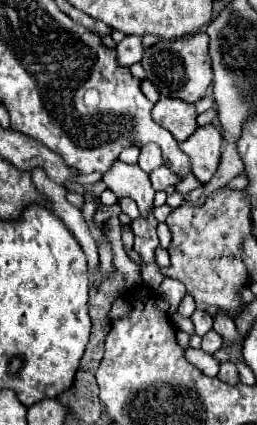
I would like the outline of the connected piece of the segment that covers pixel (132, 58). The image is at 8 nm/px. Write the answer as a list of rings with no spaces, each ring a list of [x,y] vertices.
[[[126,36],[118,46],[116,46],[116,62],[120,66],[132,66],[142,60],[144,48],[142,48],[142,38],[138,36]]]

